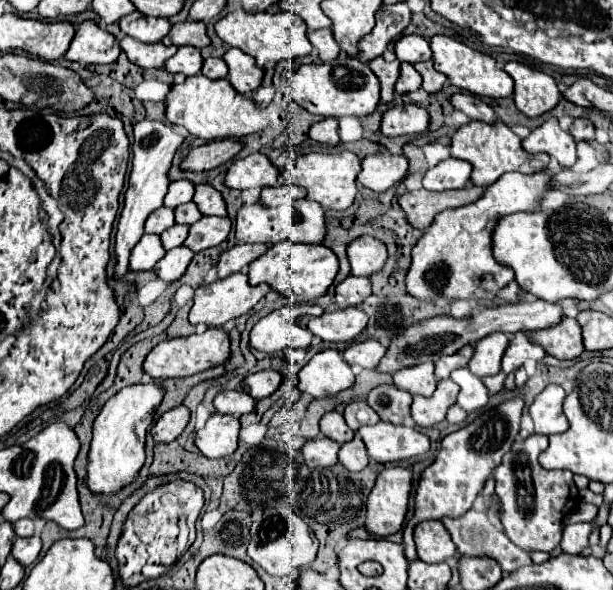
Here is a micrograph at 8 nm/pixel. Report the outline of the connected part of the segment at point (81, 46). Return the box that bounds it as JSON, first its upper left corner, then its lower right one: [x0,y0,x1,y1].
[65,21,121,65]

